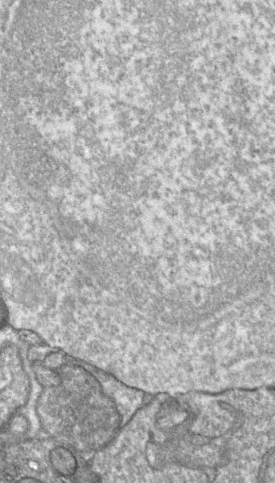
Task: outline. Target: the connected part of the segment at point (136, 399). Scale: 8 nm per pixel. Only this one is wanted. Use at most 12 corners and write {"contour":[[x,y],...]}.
{"contour":[[67,355],[89,372],[120,415],[120,429],[154,396]]}

